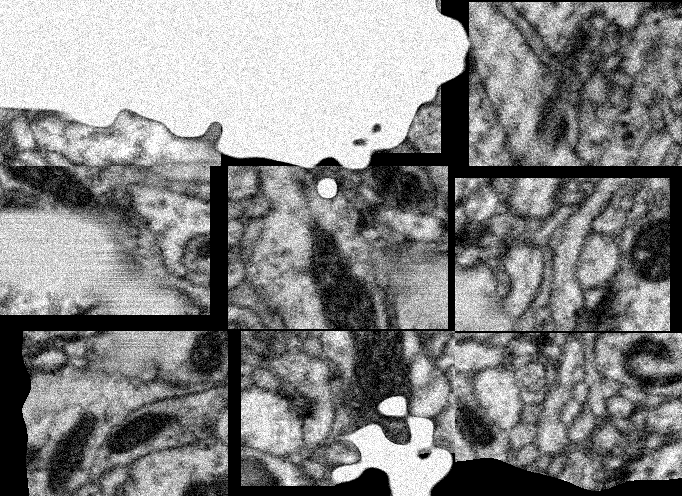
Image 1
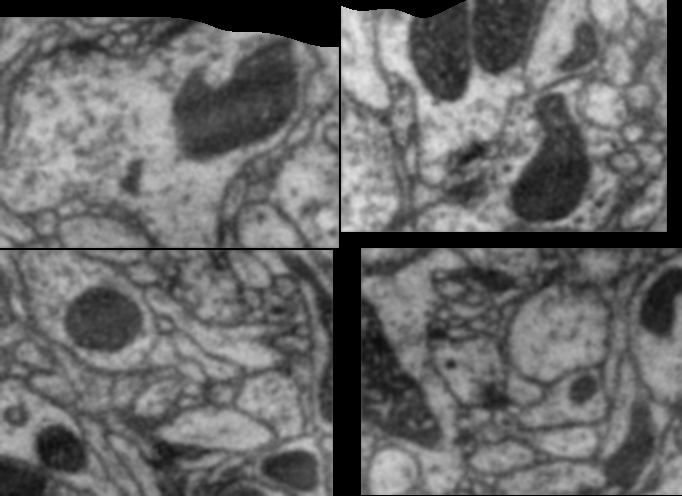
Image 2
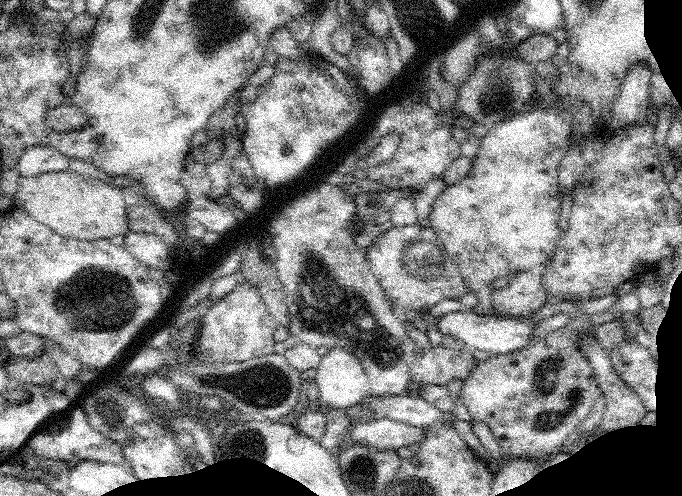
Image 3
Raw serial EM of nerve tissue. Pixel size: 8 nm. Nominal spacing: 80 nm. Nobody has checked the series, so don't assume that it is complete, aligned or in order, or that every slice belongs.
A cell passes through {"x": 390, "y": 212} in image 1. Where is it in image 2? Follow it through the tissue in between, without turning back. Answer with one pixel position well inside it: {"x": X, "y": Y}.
{"x": 250, "y": 273}

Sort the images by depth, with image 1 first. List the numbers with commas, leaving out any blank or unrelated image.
1, 2, 3

